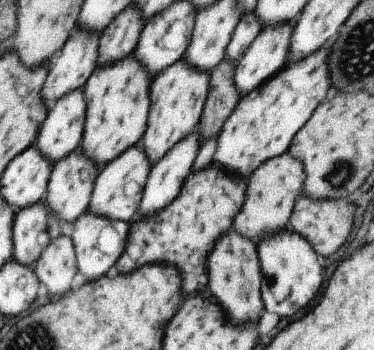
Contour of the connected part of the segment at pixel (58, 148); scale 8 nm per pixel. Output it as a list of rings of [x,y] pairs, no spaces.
[[[83,88],[61,95],[50,105],[33,145],[52,163],[57,162],[80,147],[84,118]]]

